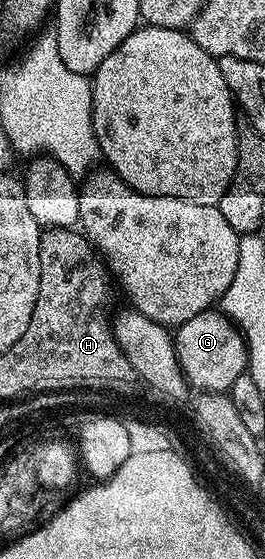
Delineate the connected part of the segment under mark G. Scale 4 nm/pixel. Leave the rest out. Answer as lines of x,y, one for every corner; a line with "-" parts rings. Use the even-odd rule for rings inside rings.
211,309
192,317
192,321
184,321
173,332
174,348
176,355
182,357
182,365
186,369
186,374
193,384
207,387
210,393
229,392
232,381
236,377
247,374
248,352
246,350
246,337
238,330
233,319
229,315
218,309

